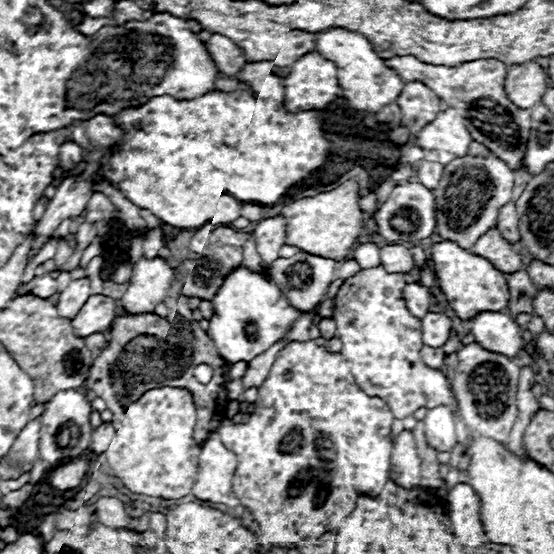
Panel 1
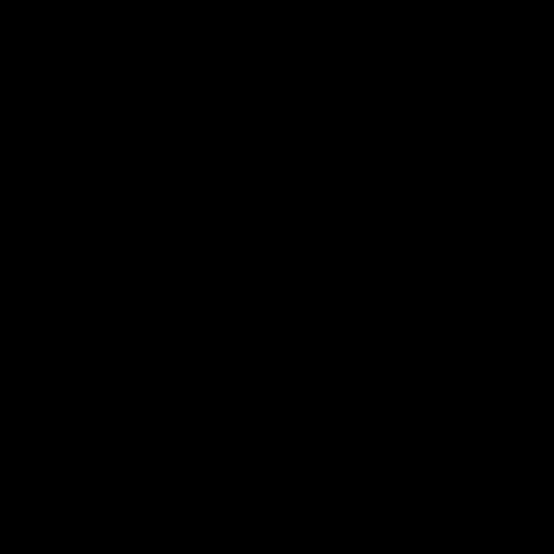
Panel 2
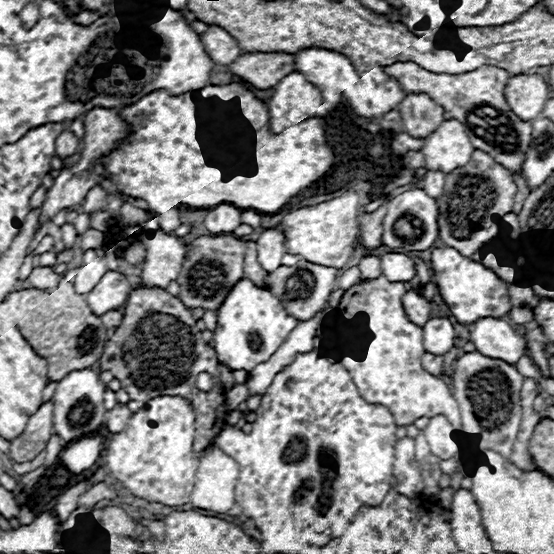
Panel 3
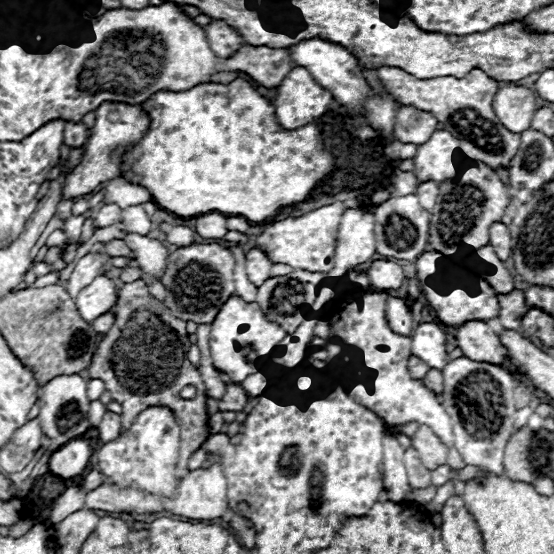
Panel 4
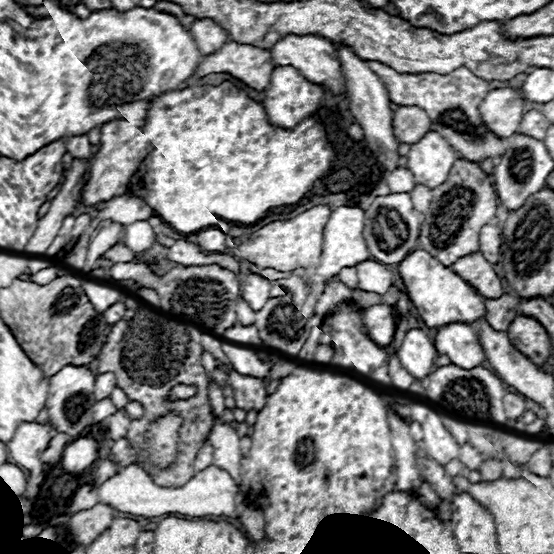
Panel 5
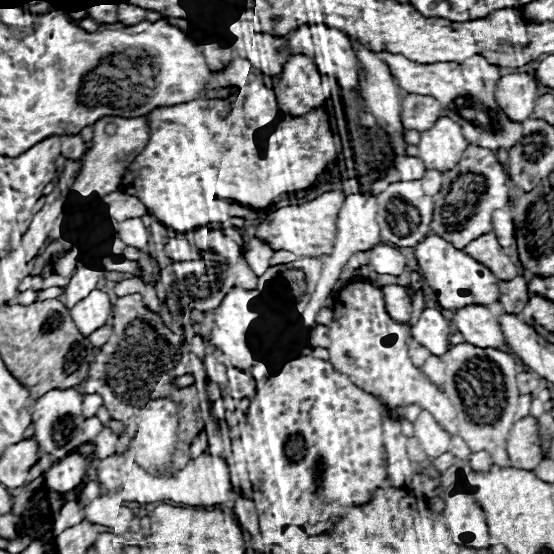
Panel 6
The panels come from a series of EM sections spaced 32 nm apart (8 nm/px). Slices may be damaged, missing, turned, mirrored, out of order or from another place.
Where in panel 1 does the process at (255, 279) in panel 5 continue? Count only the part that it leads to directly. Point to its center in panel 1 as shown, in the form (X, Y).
(270, 234)

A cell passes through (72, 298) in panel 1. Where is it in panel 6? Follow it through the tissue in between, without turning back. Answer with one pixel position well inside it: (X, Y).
(85, 280)

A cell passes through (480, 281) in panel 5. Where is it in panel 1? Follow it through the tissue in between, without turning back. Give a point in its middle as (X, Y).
(492, 246)

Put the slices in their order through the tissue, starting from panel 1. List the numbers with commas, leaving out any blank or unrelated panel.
1, 3, 4, 6, 5

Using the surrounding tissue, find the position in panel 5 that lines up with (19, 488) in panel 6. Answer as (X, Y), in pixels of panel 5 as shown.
(32, 469)

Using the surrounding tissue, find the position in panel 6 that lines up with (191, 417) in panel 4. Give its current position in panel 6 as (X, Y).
(194, 403)

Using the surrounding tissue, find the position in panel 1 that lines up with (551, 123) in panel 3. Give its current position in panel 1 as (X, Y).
(548, 115)

